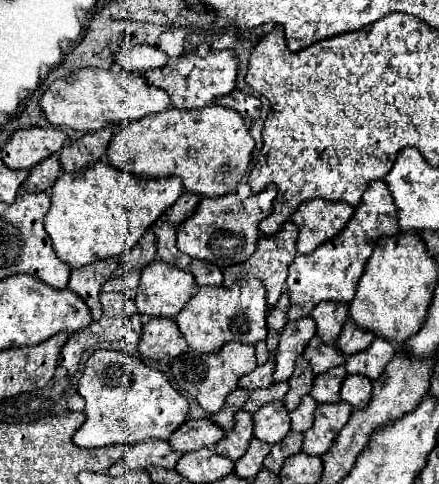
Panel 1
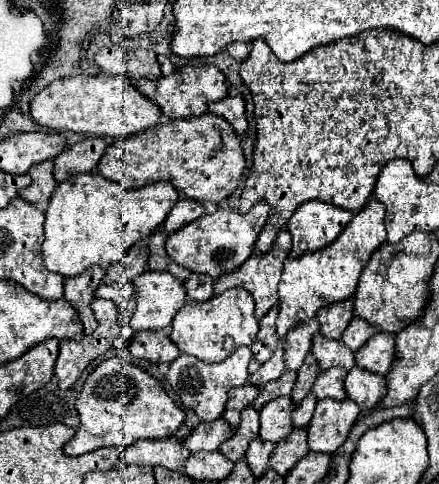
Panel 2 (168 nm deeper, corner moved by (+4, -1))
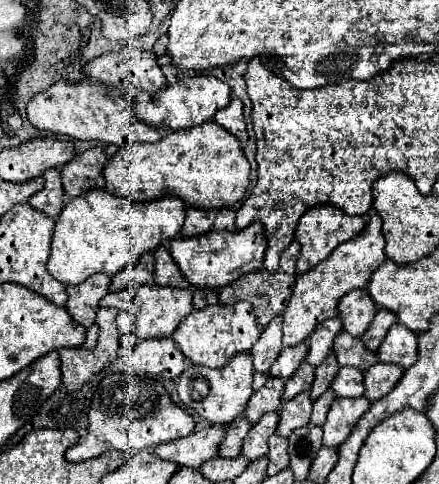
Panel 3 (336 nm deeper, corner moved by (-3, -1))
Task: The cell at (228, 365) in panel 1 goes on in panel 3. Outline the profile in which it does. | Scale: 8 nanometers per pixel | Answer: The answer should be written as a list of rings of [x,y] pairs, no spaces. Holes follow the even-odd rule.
[[[243,353],[239,357],[233,357],[233,361],[227,363],[223,369],[203,369],[201,365],[191,365],[189,369],[183,371],[183,375],[179,375],[177,393],[179,393],[181,403],[189,411],[201,415],[209,423],[225,425],[225,423],[231,423],[233,419],[237,419],[239,415],[243,415],[247,399],[253,393],[251,383],[253,383],[251,355]]]

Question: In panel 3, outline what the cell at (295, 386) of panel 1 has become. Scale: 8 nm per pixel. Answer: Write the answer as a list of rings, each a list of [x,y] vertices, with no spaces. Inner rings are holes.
[[[329,353],[329,357],[323,359],[323,365],[319,365],[315,369],[315,381],[311,385],[311,401],[315,401],[321,393],[325,393],[333,381],[333,377],[337,375],[339,371],[339,365],[337,365],[337,359],[333,353]]]

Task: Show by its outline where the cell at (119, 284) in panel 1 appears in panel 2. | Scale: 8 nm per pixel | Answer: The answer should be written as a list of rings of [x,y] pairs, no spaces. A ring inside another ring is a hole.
[[[118,279],[110,285],[100,285],[96,289],[96,297],[112,299],[120,307],[130,301],[130,295],[132,295],[132,281],[128,281],[128,279]]]

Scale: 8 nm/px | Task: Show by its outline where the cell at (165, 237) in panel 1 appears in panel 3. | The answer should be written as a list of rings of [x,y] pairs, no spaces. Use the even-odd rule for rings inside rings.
[[[159,245],[159,249],[155,249],[155,273],[153,273],[153,281],[157,285],[189,287],[187,281],[183,281],[183,273],[179,273],[175,261],[171,261],[171,253],[167,253],[165,245]]]

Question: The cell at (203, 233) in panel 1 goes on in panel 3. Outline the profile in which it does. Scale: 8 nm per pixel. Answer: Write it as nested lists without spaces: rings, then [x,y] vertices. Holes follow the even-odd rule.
[[[251,223],[245,229],[211,229],[211,233],[201,233],[199,237],[175,237],[169,243],[171,257],[187,277],[187,281],[195,287],[215,287],[221,289],[231,281],[239,279],[245,273],[263,267],[263,255],[267,249],[267,239],[263,225]]]

